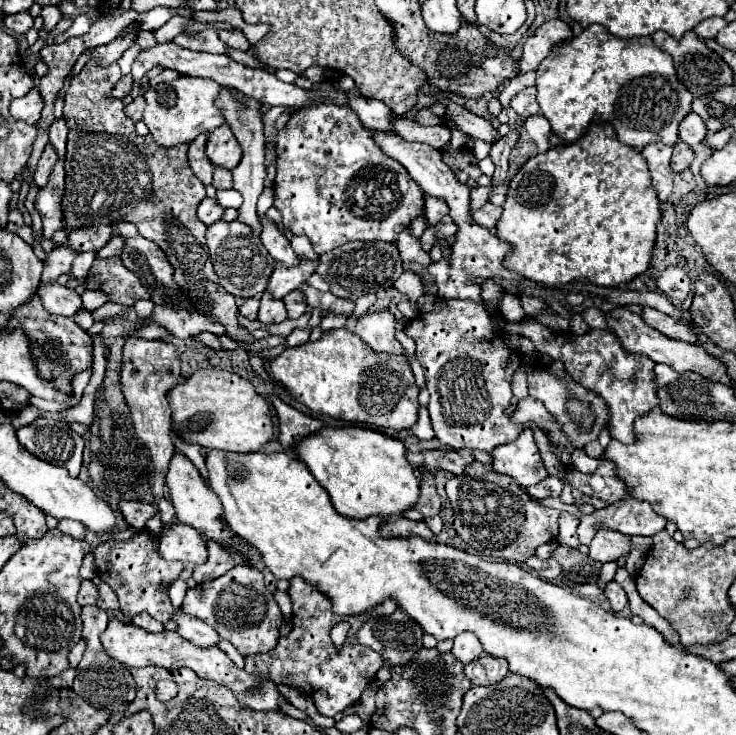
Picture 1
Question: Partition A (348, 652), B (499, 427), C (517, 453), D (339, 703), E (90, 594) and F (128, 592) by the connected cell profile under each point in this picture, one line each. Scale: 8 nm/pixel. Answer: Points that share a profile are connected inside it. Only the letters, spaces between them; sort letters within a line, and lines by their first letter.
A D
B
C
E
F

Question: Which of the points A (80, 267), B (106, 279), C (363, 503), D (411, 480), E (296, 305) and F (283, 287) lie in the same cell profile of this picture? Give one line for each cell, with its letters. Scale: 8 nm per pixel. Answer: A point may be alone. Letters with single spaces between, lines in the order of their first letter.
A
B
C D
E
F

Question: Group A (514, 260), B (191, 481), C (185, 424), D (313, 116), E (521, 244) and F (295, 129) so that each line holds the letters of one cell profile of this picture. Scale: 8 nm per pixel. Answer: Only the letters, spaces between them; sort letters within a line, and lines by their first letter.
A E
B
C
D F

